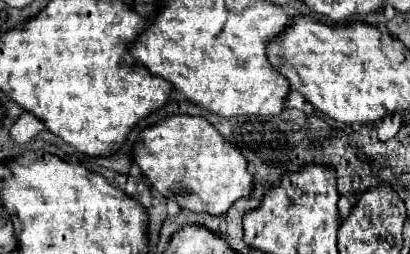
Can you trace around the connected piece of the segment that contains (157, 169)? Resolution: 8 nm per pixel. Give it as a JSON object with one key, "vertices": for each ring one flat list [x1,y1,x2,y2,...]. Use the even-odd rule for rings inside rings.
{"vertices":[[170,114,142,128,134,142,132,158,140,166,142,176,154,184,154,190,192,212,226,214,226,210,252,188,252,176,248,174,242,152,228,144,202,116]]}

